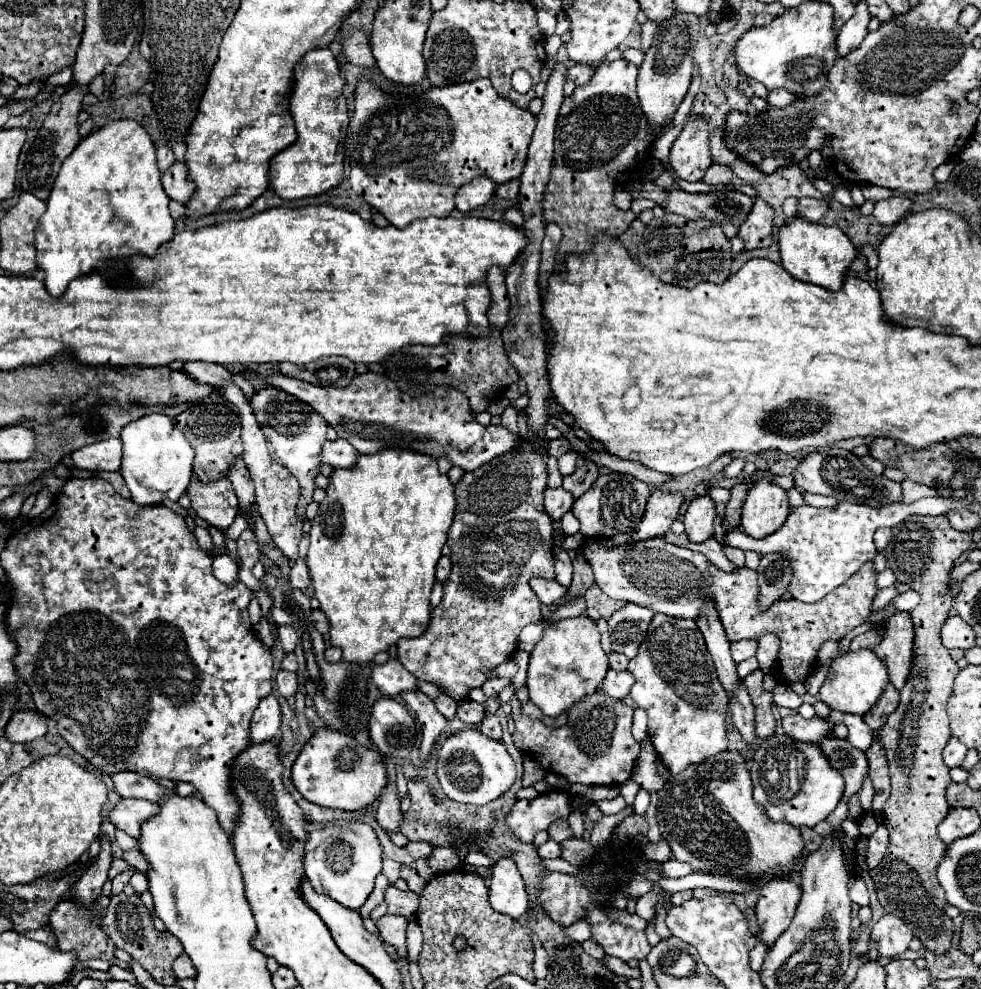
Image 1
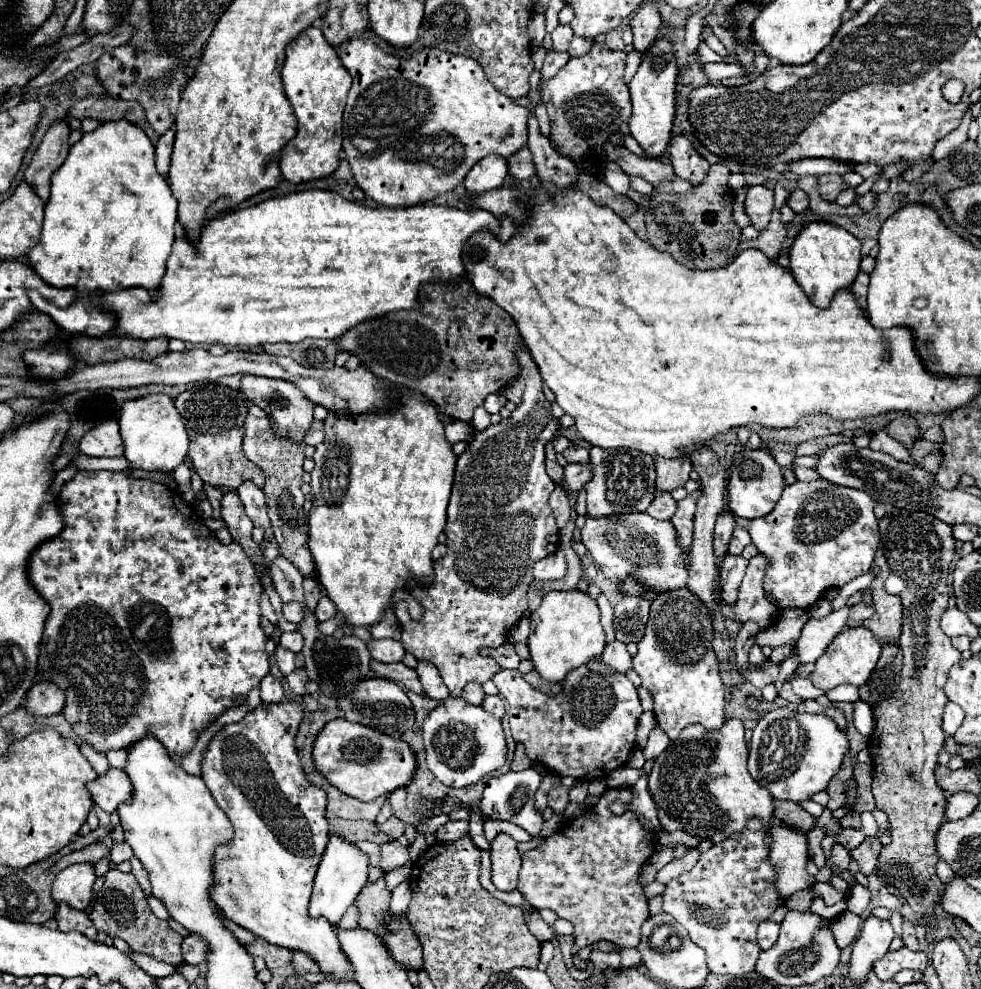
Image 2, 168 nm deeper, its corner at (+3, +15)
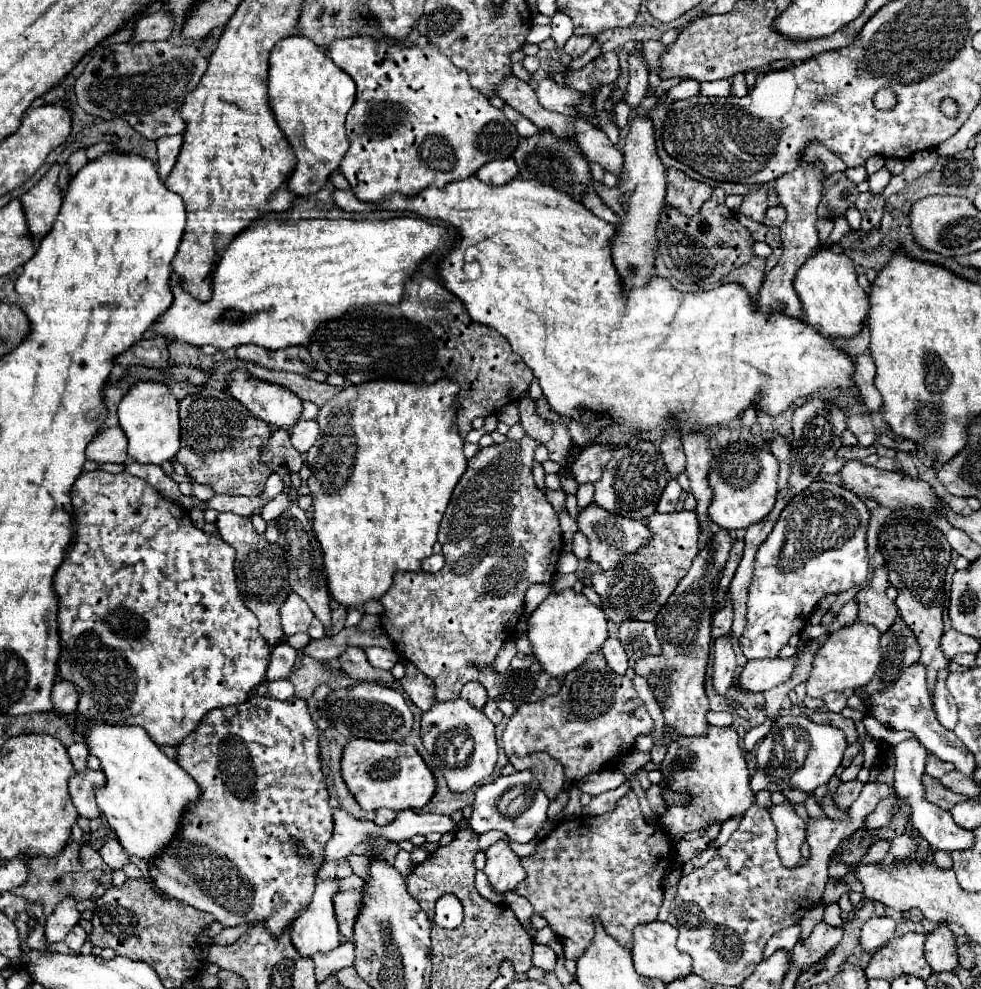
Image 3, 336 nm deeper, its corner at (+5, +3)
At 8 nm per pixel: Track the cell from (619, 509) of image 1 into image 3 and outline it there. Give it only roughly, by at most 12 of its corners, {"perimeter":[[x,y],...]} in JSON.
{"perimeter":[[654,443],[612,453],[594,505],[642,521],[670,475]]}

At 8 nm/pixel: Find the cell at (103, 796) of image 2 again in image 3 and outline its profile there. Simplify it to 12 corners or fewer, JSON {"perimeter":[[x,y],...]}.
{"perimeter":[[102,771],[76,773],[68,787],[80,817],[96,819],[96,789],[106,785]]}

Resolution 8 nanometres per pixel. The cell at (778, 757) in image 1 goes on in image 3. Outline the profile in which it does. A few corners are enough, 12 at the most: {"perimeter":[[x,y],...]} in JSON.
{"perimeter":[[780,715],[756,747],[754,793],[810,795],[846,745],[832,725]]}

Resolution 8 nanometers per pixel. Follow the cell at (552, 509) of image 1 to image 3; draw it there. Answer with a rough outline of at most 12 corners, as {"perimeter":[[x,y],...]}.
{"perimeter":[[584,449],[570,467],[576,483],[596,483],[612,451]]}

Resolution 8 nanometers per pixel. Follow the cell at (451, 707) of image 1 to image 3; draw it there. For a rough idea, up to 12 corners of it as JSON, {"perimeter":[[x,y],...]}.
{"perimeter":[[406,659],[406,675],[400,679],[404,691],[418,709],[434,705],[434,681]]}

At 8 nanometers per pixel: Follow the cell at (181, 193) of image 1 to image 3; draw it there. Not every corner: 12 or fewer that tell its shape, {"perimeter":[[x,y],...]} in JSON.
{"perimeter":[[182,135],[158,143],[158,175],[164,181],[180,153]]}

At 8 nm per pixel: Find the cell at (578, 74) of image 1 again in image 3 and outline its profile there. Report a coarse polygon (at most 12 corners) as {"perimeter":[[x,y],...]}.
{"perimeter":[[574,37],[566,41],[564,53],[572,59],[584,55],[594,43],[592,37]]}

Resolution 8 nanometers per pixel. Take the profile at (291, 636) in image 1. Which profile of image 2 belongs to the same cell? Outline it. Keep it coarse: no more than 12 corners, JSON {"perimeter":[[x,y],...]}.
{"perimeter":[[298,601],[282,605],[282,615],[290,623],[300,623],[304,609]]}

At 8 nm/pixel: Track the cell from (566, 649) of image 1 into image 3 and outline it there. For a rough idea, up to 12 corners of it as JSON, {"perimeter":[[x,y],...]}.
{"perimeter":[[572,589],[530,615],[532,653],[568,675],[608,639],[604,611]]}

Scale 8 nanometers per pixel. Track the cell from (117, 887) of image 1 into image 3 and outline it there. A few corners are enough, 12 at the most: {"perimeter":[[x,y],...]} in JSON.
{"perimeter":[[108,839],[100,849],[110,869],[130,863],[128,853],[116,839]]}

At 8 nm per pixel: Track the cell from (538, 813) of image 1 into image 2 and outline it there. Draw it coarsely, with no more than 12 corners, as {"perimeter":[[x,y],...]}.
{"perimeter":[[600,657],[554,697],[502,669],[514,741],[556,771],[604,779],[636,747],[638,691]]}

